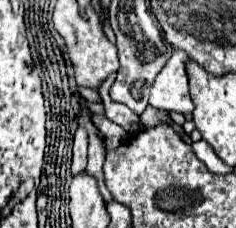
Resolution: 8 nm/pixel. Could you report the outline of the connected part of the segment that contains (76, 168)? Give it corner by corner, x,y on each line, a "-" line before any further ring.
79,123
73,139
73,163
71,163
71,173
81,173
87,165
87,129
83,123

